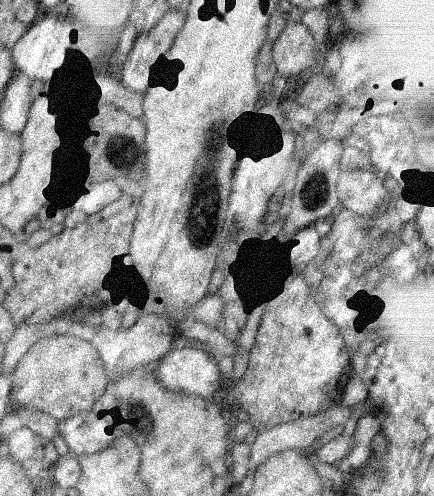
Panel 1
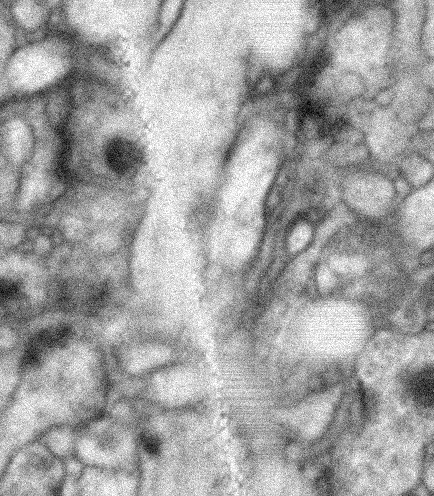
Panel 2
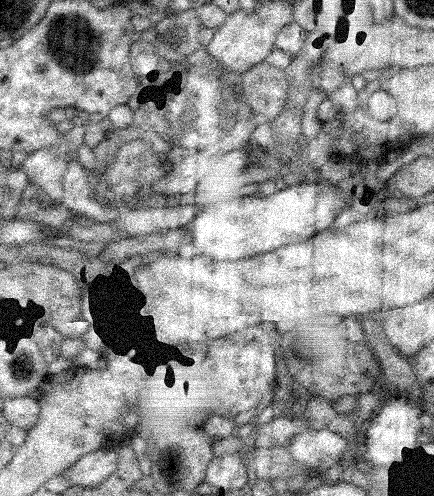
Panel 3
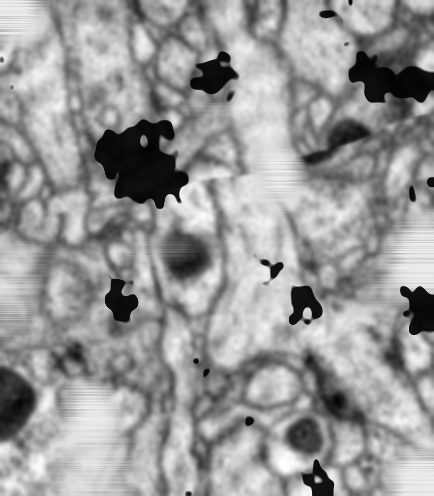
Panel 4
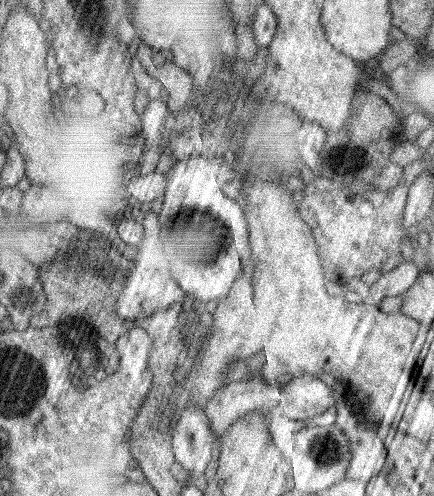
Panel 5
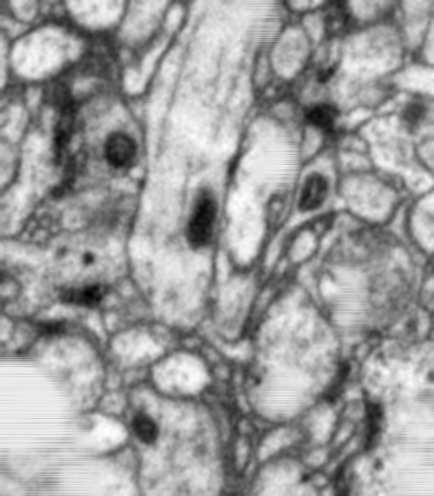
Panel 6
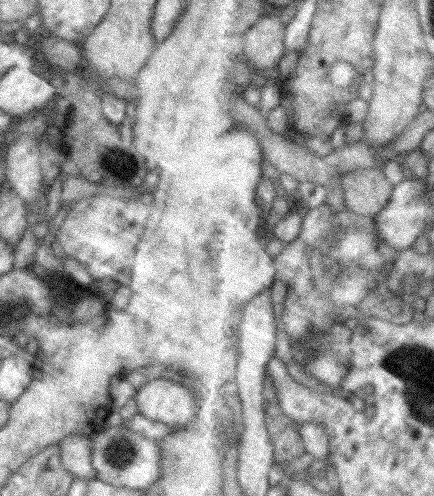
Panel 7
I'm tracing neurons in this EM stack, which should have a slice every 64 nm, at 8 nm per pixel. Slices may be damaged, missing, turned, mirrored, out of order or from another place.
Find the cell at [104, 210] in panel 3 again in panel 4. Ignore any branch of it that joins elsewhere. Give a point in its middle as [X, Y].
[45, 468]

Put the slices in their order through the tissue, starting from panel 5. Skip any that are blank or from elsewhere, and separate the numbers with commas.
5, 4, 7, 3, 2, 6, 1

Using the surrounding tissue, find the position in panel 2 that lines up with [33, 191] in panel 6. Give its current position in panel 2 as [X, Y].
[36, 200]

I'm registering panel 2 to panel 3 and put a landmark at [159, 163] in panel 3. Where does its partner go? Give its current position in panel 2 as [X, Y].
[302, 309]

